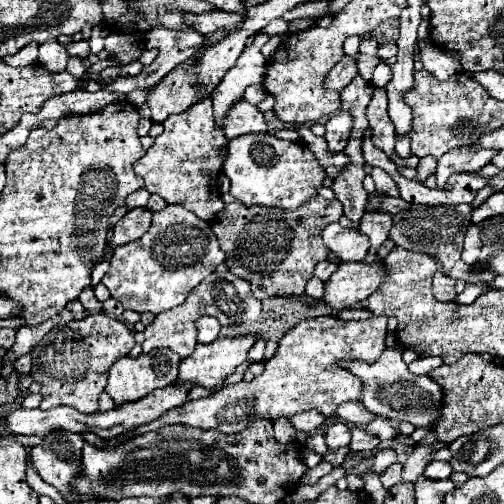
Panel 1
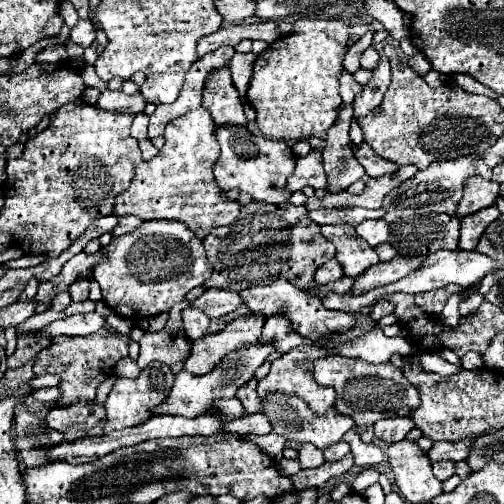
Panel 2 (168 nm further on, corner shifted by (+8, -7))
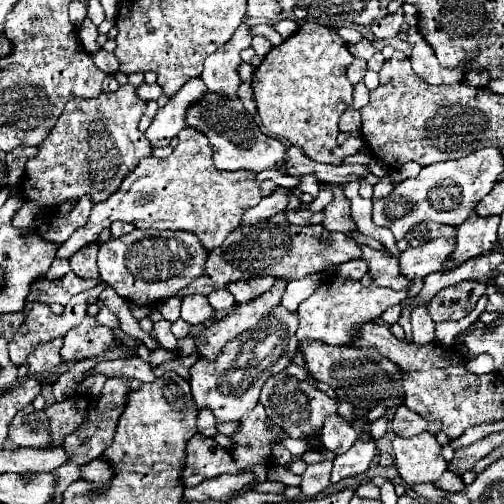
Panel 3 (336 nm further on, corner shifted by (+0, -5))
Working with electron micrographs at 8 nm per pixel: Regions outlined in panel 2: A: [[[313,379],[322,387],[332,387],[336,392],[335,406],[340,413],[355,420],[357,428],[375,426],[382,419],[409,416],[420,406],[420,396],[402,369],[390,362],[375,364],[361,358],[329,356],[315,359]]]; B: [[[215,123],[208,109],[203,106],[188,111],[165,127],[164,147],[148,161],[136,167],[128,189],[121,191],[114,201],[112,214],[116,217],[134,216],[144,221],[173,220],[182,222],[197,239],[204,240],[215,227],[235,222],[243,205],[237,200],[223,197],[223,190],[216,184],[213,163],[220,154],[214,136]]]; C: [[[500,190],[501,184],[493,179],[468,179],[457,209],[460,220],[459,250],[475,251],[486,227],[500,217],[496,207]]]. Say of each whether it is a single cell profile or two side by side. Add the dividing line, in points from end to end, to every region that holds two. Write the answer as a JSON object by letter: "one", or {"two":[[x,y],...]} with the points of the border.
{"A":"one","B":"one","C":{"two":[[495,204],[477,211],[459,218]]}}

